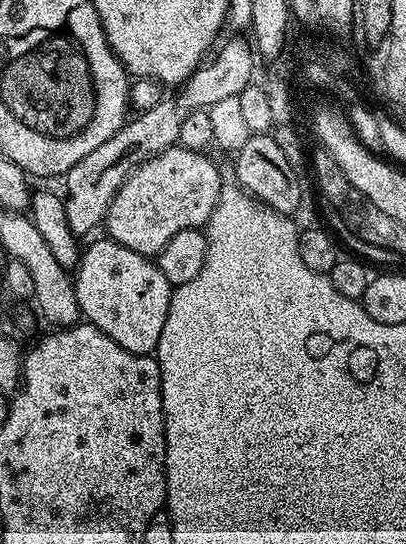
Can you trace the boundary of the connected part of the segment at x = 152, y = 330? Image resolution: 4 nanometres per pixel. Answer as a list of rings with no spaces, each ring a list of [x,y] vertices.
[[[103,239],[104,241],[96,241],[92,246],[85,248],[80,255],[80,263],[74,273],[74,280],[76,283],[76,298],[78,299],[78,307],[82,314],[83,320],[89,325],[98,327],[110,339],[114,339],[114,343],[118,343],[122,347],[126,347],[126,351],[131,353],[146,353],[151,354],[156,348],[158,339],[162,335],[162,327],[166,327],[166,315],[170,307],[170,299],[172,298],[172,291],[174,286],[166,279],[166,275],[160,269],[159,264],[155,260],[142,256],[138,251],[130,251],[130,247],[122,247],[122,243],[113,241],[111,239]]]

